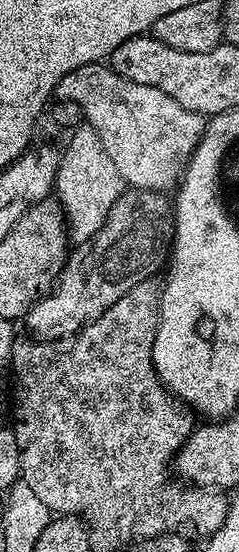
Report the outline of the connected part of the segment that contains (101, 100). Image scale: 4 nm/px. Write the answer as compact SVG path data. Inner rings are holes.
M105 62L80 65L80 69L68 72L54 87L55 100L67 99L80 105L85 115L85 122L96 129L104 149L108 149L108 157L112 157L112 165L120 169L123 184L143 191L165 192L165 187L173 188L181 180L186 162L196 145L202 140L202 130L207 120L192 109L186 109L168 93L160 93L160 89L152 89L152 85L136 85L136 81L128 81L119 71L114 71Z

